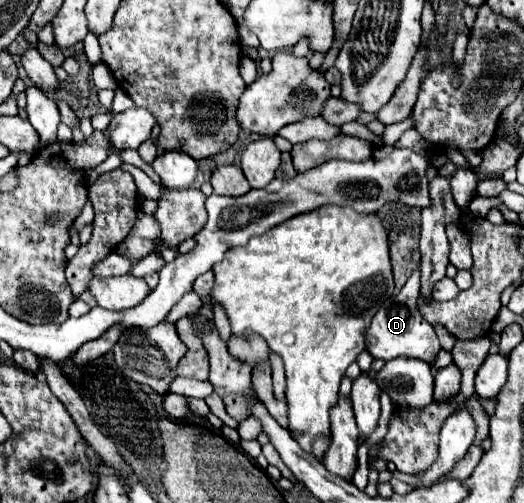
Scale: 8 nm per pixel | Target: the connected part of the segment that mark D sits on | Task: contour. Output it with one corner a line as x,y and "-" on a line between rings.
417,266
413,270
413,274
409,276
407,284
401,288
401,292
397,296
393,296
391,300
387,300
385,304
381,304
379,312
373,316
371,326
367,328
367,350
371,352
373,358
395,360
399,356
407,356
407,358
423,360
427,364
431,364
437,358
437,354
441,350
437,334
435,334
433,326
427,324
419,316
419,310
417,310
419,286
421,286
421,270

